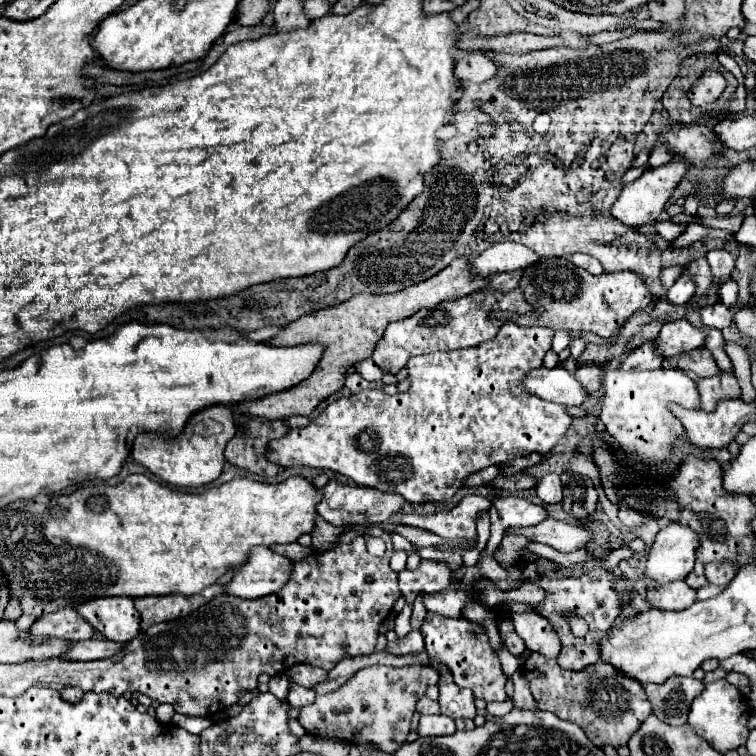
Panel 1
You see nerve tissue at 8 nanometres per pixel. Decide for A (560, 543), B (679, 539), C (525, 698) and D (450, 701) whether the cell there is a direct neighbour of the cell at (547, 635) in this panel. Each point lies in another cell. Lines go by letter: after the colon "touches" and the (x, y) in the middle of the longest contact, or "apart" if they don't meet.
A: apart
B: apart
C: apart
D: apart

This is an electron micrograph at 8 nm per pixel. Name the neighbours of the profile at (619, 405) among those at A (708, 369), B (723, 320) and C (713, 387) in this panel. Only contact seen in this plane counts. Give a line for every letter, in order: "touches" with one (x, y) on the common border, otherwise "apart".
A: touches (675, 368)
B: apart
C: touches (697, 393)

